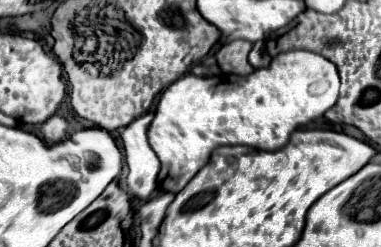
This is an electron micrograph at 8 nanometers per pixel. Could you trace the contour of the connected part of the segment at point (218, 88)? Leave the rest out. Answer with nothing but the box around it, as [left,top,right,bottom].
[148,51,340,195]

